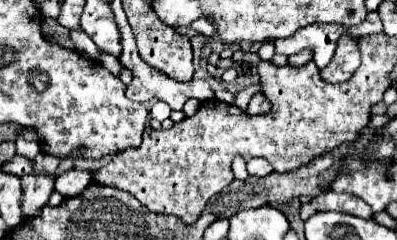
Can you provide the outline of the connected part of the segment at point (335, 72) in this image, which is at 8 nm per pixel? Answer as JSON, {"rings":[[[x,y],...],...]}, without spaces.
{"rings":[[[342,35],[336,45],[336,53],[332,61],[320,70],[324,81],[328,83],[342,83],[342,79],[350,79],[350,75],[358,69],[360,65],[360,49],[358,49],[358,39],[352,35]]]}

